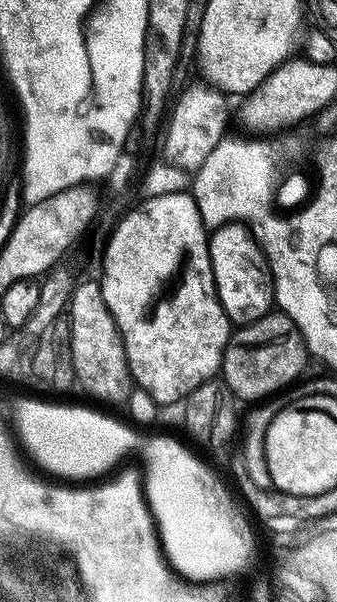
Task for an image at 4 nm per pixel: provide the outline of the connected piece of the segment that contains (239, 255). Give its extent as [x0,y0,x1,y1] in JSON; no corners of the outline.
[209,223,275,327]

